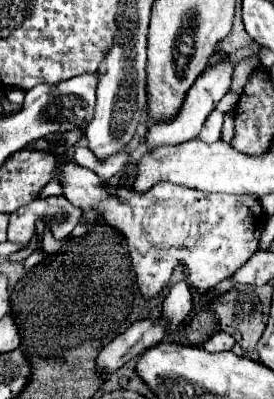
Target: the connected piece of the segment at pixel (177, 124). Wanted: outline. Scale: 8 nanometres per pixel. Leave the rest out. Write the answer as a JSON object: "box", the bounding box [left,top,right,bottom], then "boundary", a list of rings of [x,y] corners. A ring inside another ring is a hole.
{"box":[146,55,234,149],"boundary":[[[228,55],[222,57],[218,63],[214,63],[212,69],[204,71],[204,73],[196,79],[196,83],[190,87],[190,93],[186,95],[186,101],[184,101],[180,113],[178,113],[172,121],[168,121],[168,123],[154,123],[154,125],[148,129],[148,133],[146,133],[148,149],[154,149],[154,147],[158,147],[158,145],[162,145],[162,143],[164,143],[164,145],[180,145],[180,143],[184,143],[184,141],[190,141],[190,139],[198,137],[200,131],[202,131],[202,125],[204,125],[204,121],[206,121],[206,117],[208,117],[208,113],[210,113],[210,111],[218,105],[218,101],[228,93],[228,89],[230,89],[230,85],[232,85],[232,73],[234,73],[234,65],[232,65],[232,61],[230,61]]]}

